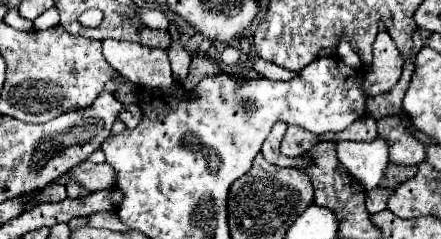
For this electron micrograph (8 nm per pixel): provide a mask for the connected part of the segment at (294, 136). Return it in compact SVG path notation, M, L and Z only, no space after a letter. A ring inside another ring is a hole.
M290 126L284 134L284 140L282 140L282 154L284 156L302 156L306 154L314 144L318 144L320 140L332 140L332 138L316 138L312 134L308 134L306 130L300 130L296 126Z

